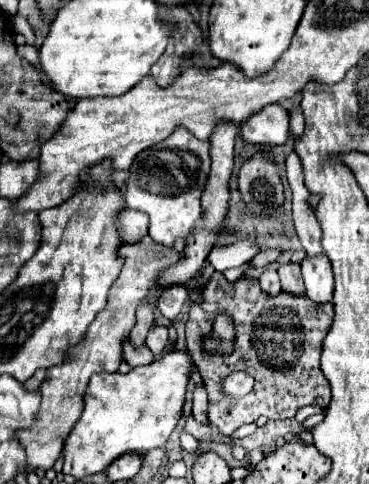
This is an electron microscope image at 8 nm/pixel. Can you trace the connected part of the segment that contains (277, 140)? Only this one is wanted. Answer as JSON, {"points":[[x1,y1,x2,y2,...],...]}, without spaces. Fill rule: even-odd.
{"points":[[269,104,267,108,263,108,263,112,259,112,259,116,251,116,249,120,245,120,239,130,241,136,251,144,271,144,271,146,285,144,289,138,289,112,279,104]]}

